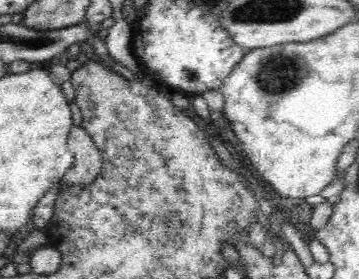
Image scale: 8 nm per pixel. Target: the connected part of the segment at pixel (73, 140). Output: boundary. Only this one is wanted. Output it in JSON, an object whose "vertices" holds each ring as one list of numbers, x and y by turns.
{"vertices":[[81,124,71,128,67,147,74,154,74,162,63,176,62,186,87,185,100,174,102,153]]}

